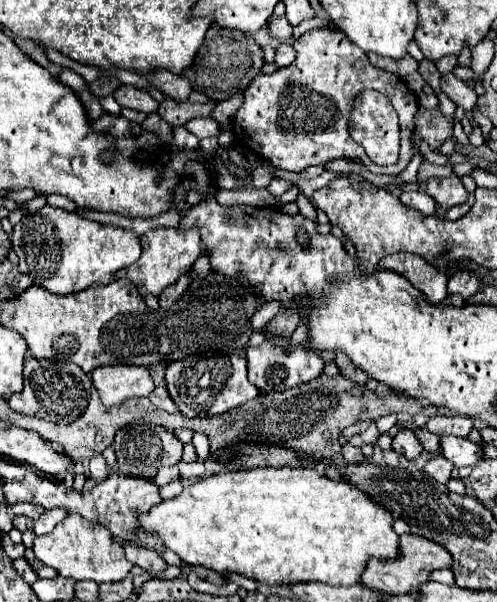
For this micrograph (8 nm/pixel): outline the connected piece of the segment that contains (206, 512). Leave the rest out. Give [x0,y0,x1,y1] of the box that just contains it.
[138,466,400,586]

